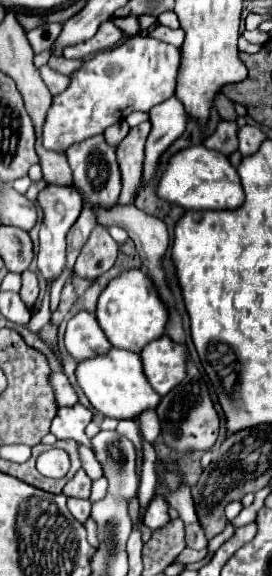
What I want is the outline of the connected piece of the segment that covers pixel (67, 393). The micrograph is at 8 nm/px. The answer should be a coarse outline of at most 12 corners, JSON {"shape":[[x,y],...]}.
{"shape":[[52,371],[60,405],[78,403],[74,387],[62,371]]}

